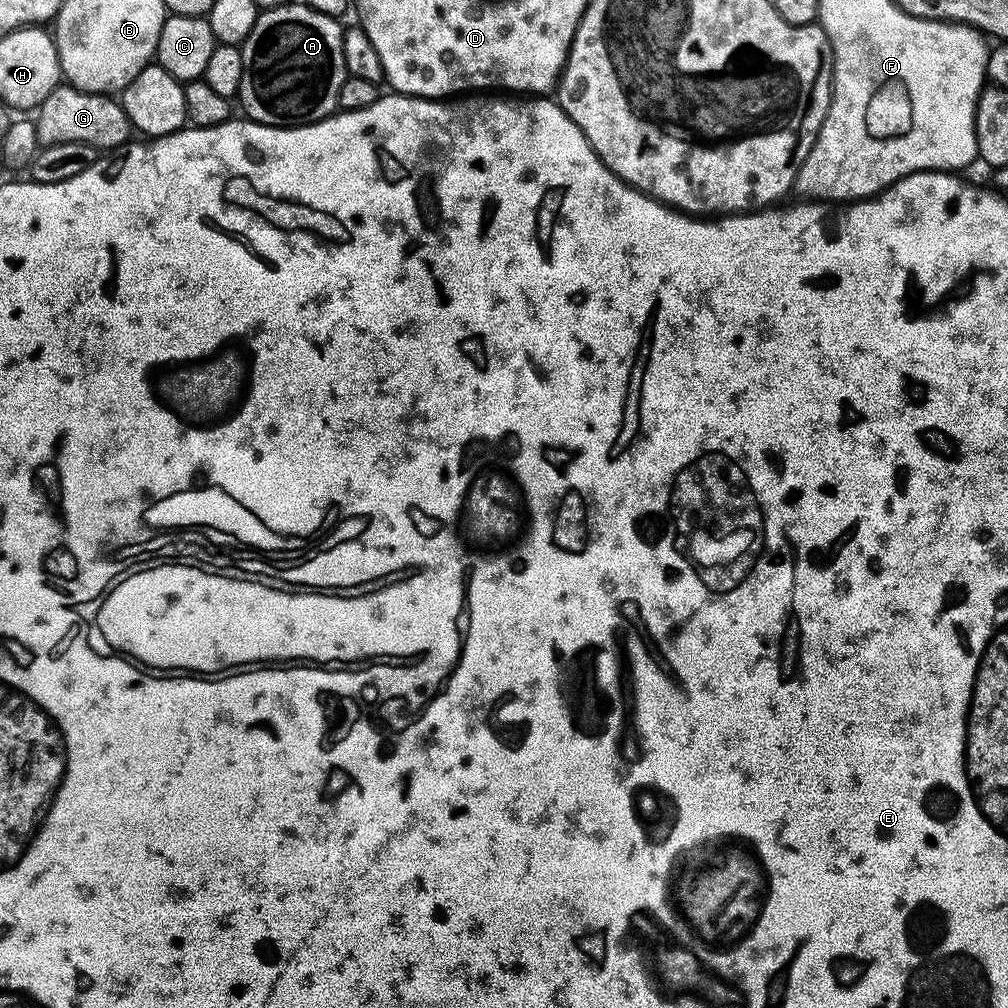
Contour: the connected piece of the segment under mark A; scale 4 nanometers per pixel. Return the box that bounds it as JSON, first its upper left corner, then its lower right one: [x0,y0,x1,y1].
[238,2,349,128]

